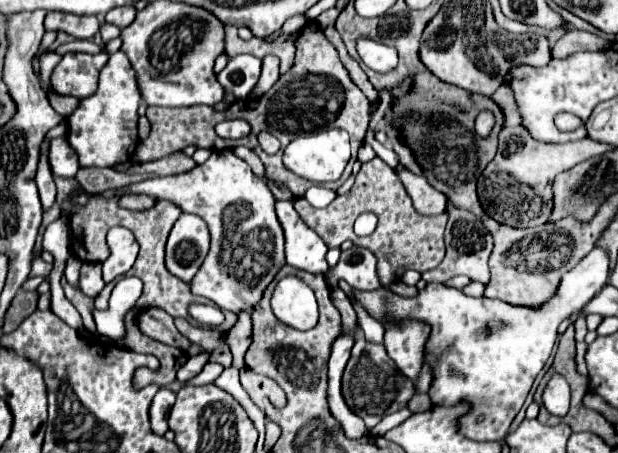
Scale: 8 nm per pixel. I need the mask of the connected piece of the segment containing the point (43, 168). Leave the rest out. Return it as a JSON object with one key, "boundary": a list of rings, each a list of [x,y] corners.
{"boundary":[[[45,138],[41,144],[41,158],[39,158],[39,168],[37,168],[37,188],[39,188],[39,196],[41,196],[41,204],[45,210],[49,210],[53,206],[56,198],[56,185],[53,172],[49,168],[49,160],[47,160],[47,146],[49,140]]]}

